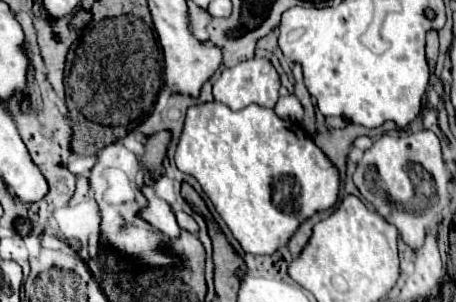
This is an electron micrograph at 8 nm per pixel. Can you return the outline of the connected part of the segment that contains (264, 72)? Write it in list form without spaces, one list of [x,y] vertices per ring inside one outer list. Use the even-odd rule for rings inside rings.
[[[250,58],[246,62],[240,62],[232,68],[222,70],[220,78],[214,84],[214,100],[226,104],[232,110],[240,110],[248,104],[258,104],[264,108],[274,108],[278,100],[278,88],[280,88],[280,78],[270,60],[266,58]]]

